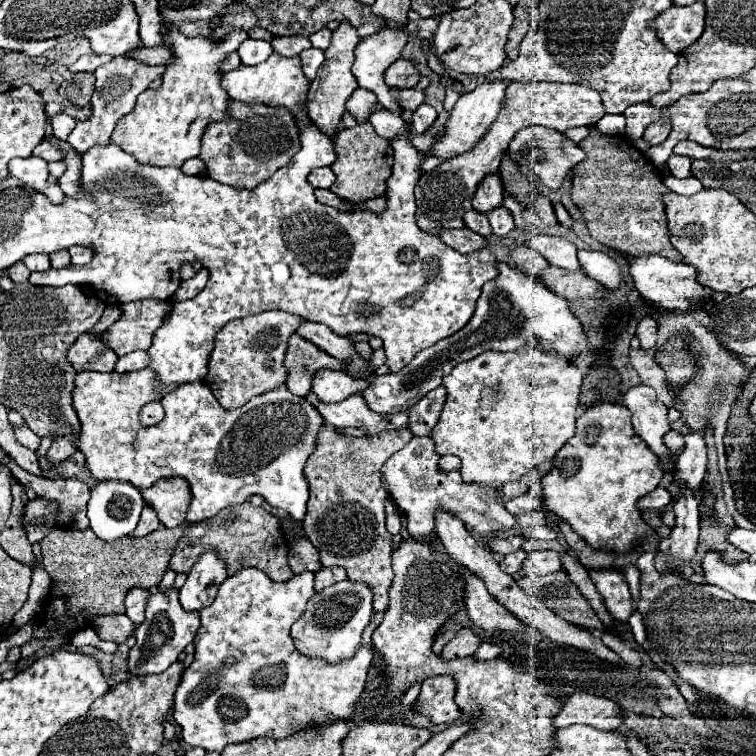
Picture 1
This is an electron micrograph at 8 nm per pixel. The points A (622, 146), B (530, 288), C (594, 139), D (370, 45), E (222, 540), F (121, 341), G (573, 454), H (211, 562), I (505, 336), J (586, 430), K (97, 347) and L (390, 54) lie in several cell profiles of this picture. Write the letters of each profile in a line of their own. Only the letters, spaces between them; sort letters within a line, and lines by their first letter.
A C
B I
D L
E
F
G J
H
K

